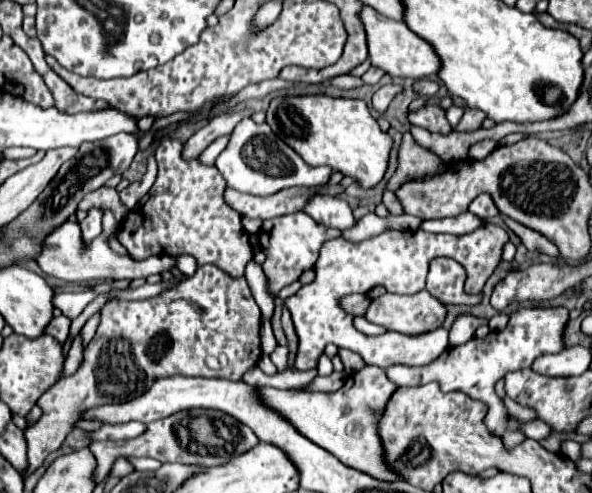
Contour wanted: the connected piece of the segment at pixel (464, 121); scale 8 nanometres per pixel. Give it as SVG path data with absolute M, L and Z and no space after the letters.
M467 108L465 114L463 114L463 118L461 118L461 122L457 124L455 130L465 130L465 132L467 132L467 130L481 128L483 118L485 118L485 114L483 114L481 110L471 110L471 108Z

